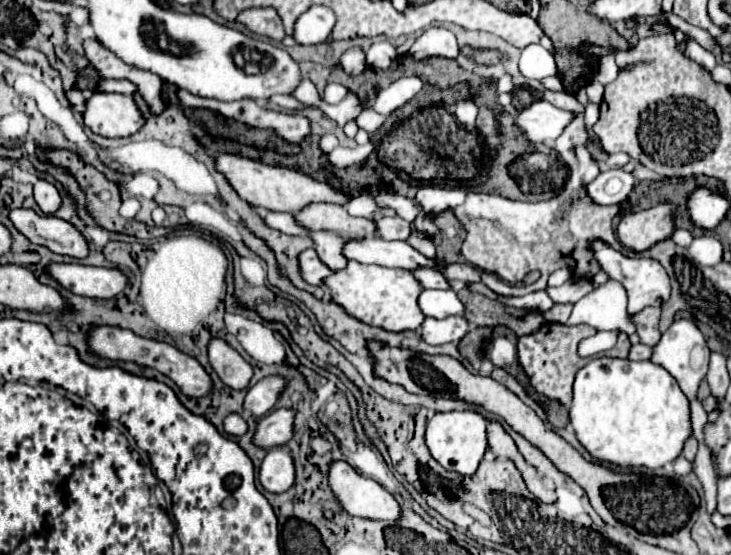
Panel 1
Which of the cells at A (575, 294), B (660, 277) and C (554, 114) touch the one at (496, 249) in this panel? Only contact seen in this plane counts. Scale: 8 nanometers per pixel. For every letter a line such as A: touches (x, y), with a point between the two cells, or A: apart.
A: touches (582, 277)
B: touches (592, 255)
C: touches (558, 108)

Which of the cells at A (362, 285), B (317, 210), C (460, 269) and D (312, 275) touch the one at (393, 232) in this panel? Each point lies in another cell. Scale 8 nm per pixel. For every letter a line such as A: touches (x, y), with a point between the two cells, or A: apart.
A: apart
B: touches (373, 226)
C: apart
D: apart

